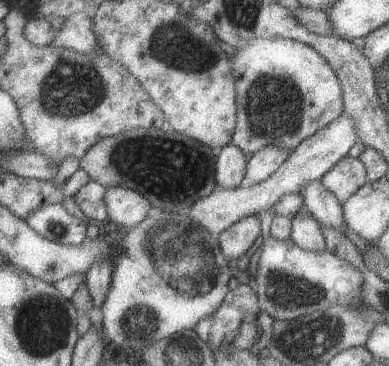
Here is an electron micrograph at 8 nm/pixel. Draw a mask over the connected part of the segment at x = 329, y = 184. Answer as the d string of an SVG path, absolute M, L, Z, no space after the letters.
M346 155L322 177L322 182L342 204L346 204L367 184L367 166L361 158L349 158Z

